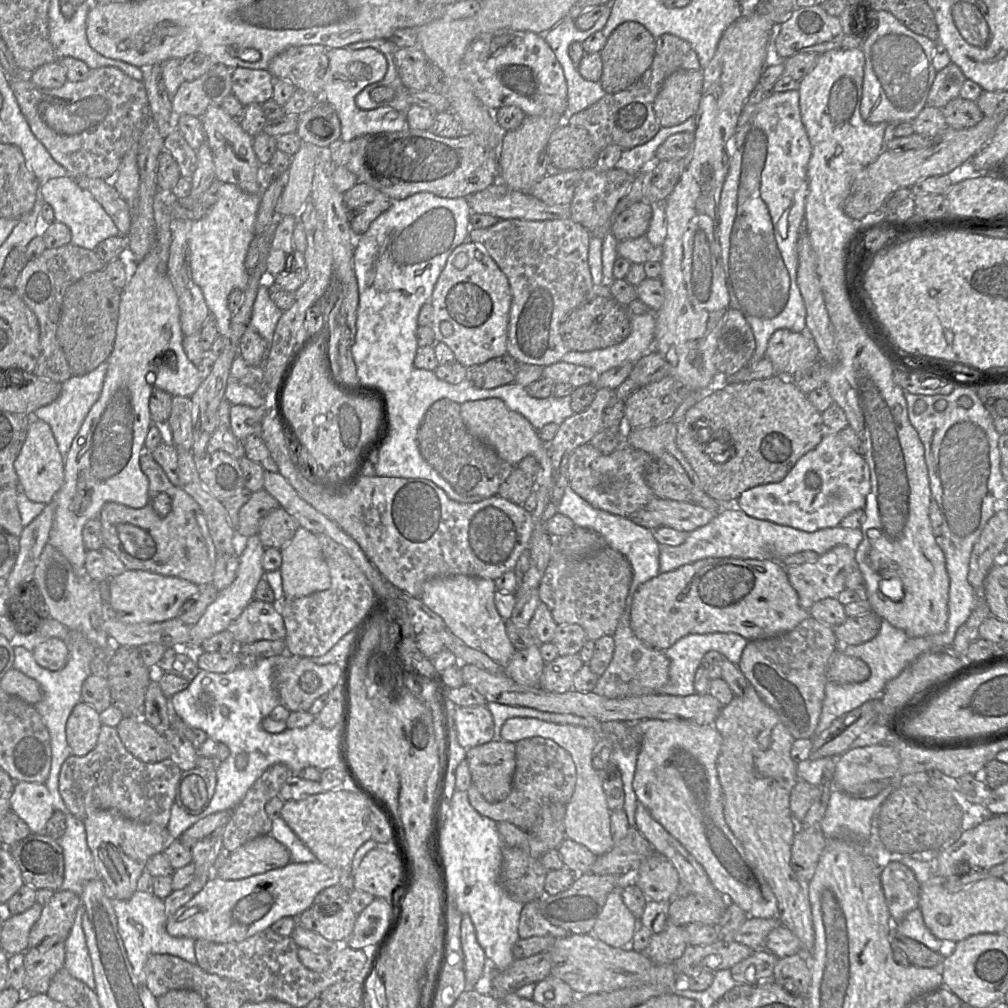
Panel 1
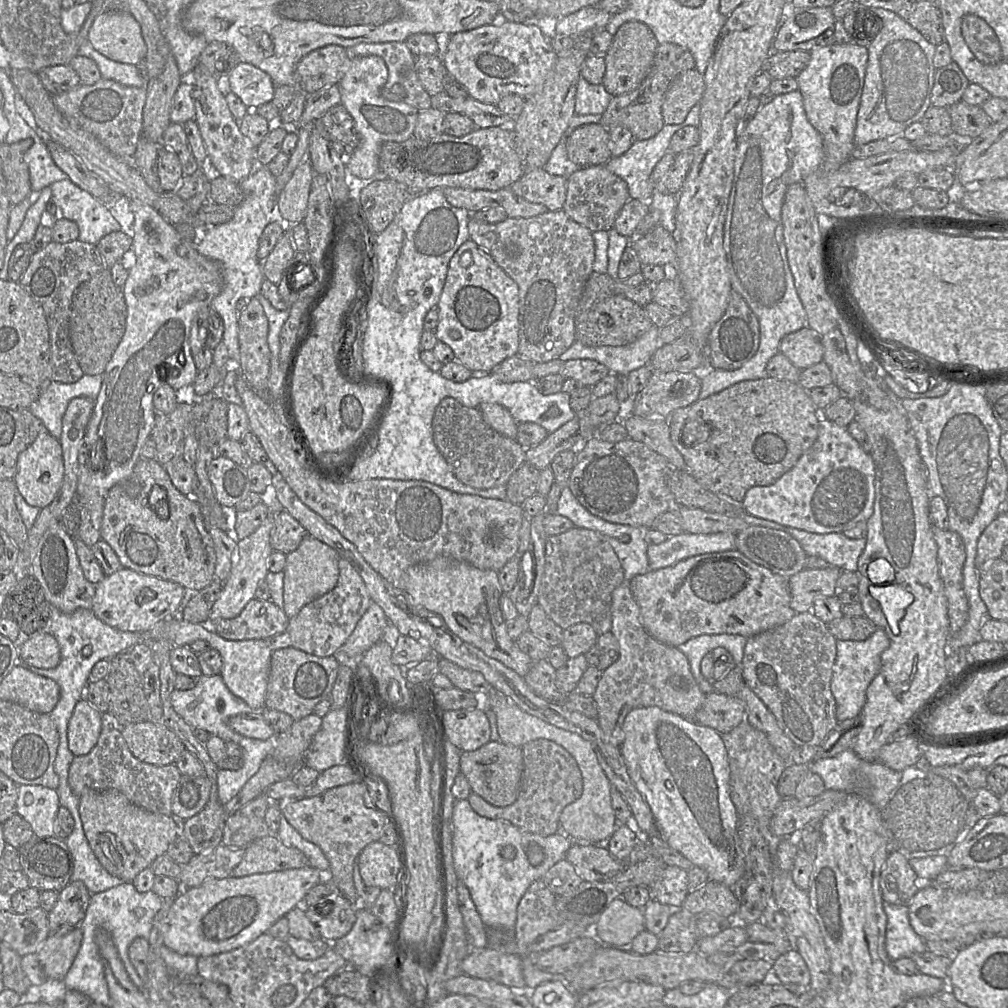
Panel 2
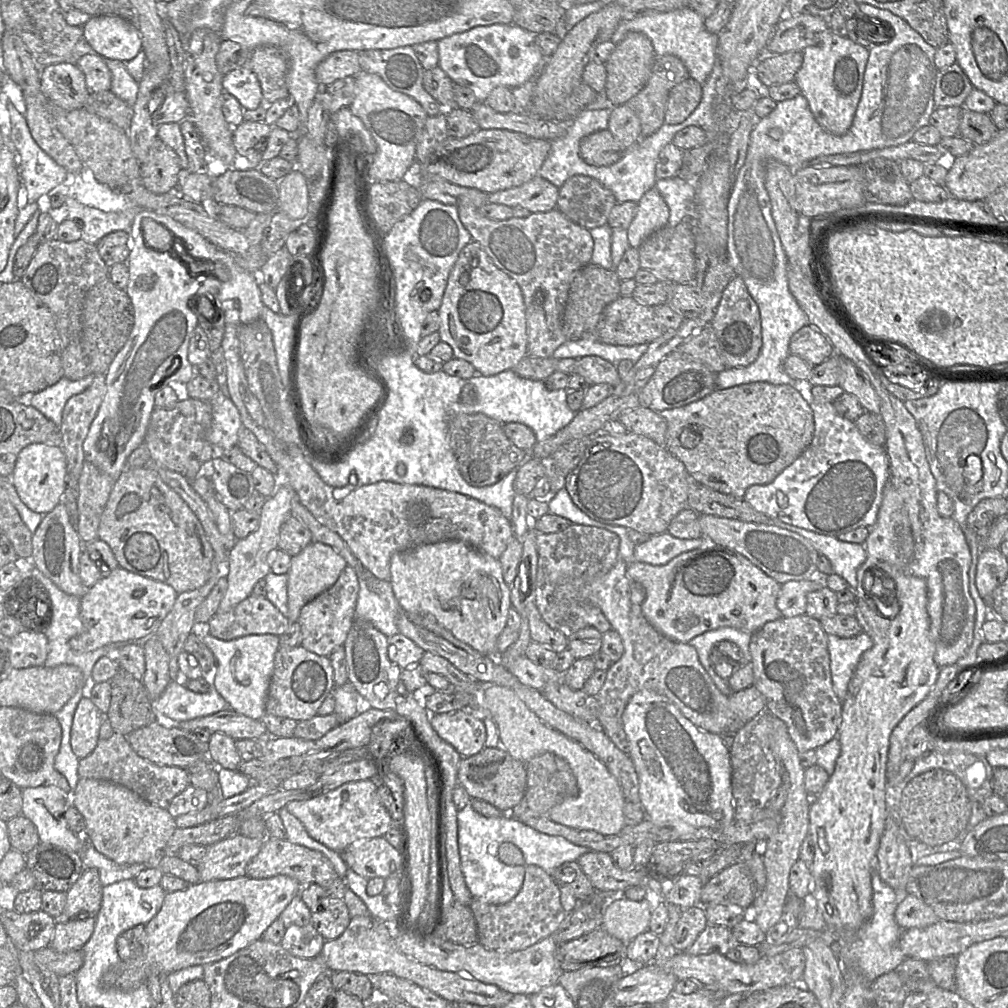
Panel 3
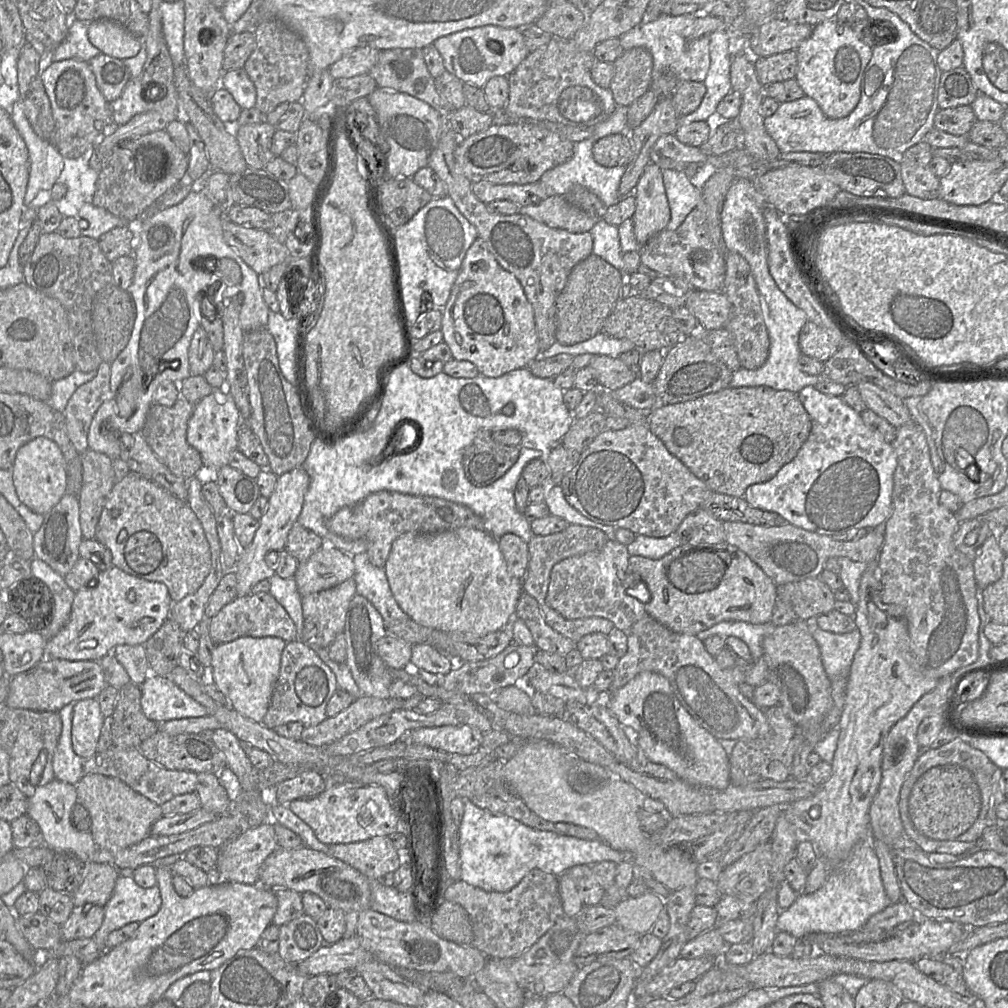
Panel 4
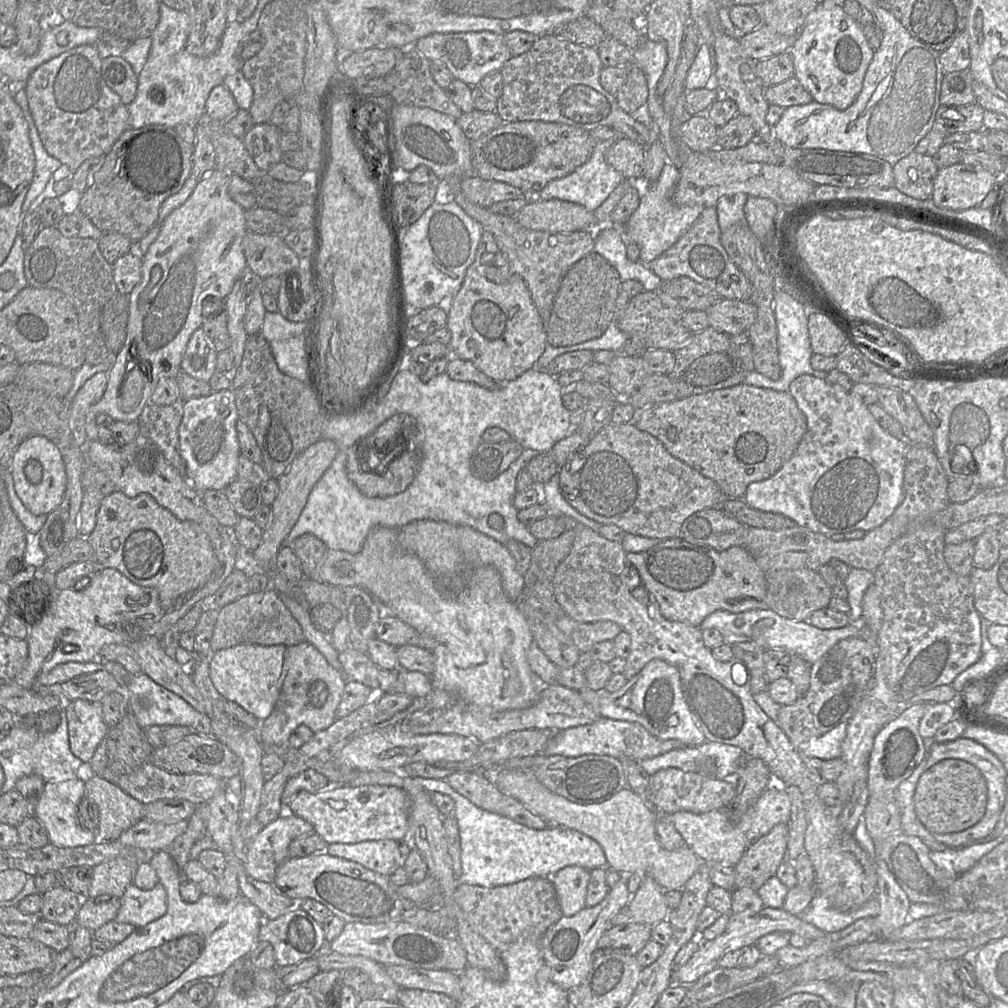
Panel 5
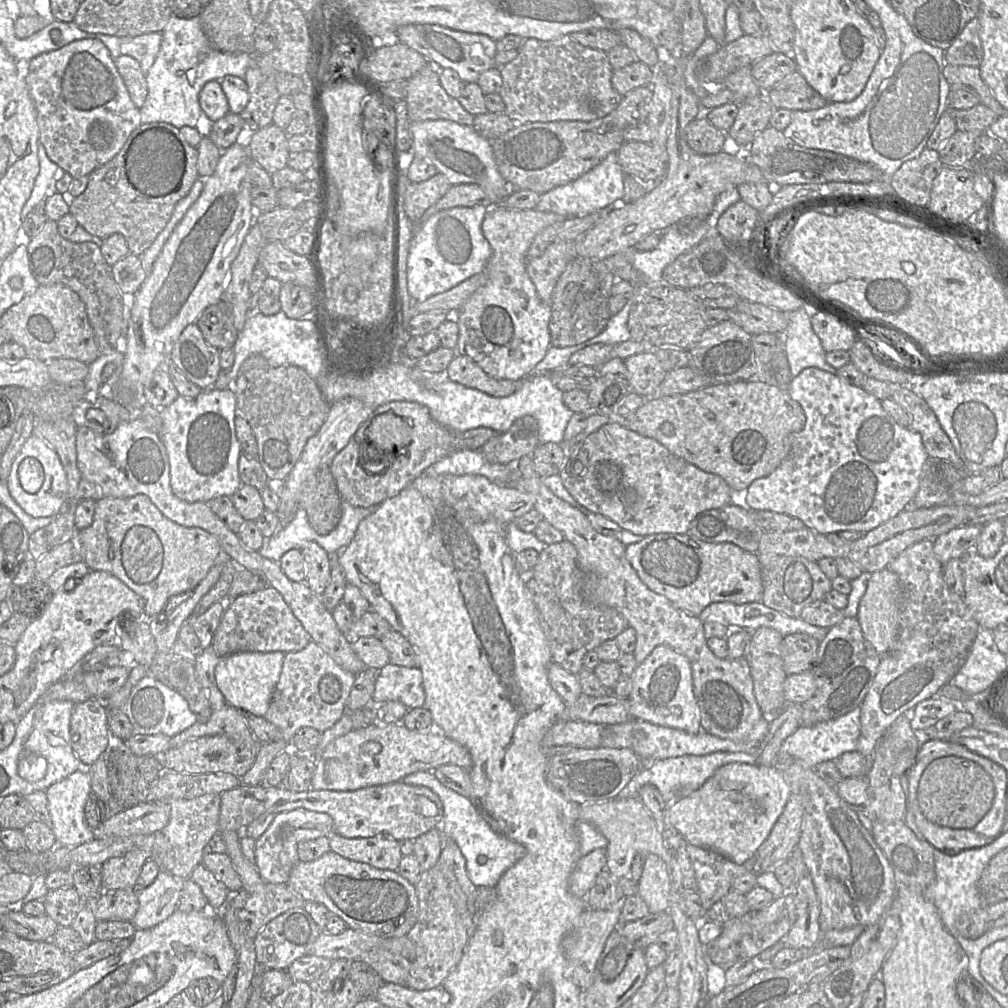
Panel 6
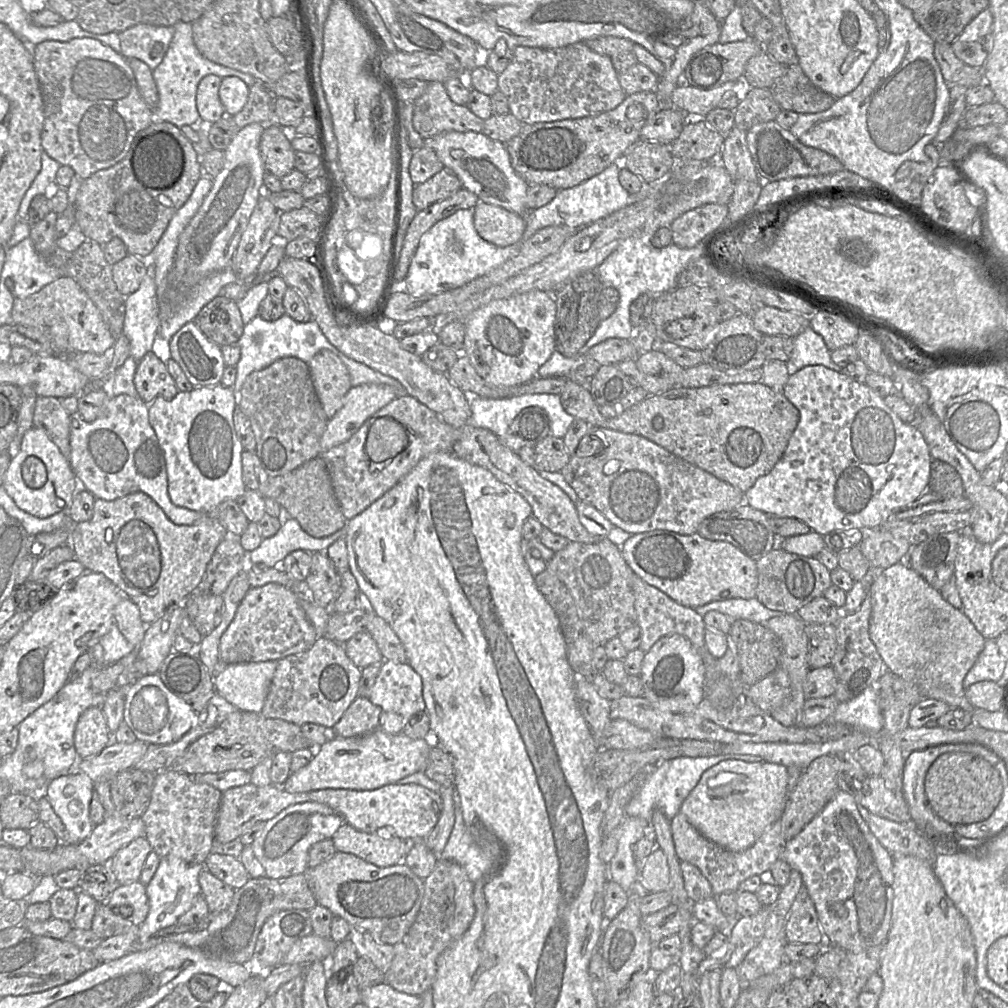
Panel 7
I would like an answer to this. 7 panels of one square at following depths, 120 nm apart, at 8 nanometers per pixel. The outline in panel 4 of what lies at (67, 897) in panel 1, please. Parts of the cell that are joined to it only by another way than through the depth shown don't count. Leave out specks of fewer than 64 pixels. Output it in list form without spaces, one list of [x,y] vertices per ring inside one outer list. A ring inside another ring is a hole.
[[[87,862],[87,872],[79,888],[73,893],[74,907],[88,903],[105,907],[121,871],[109,863]]]

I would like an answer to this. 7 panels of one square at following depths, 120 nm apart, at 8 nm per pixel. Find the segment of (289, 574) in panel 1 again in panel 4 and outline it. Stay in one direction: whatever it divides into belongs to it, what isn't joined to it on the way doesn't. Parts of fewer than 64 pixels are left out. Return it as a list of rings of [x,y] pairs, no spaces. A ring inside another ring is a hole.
[[[324,542],[306,561],[298,563],[294,579],[299,594],[304,597],[335,587],[354,574],[353,557]]]

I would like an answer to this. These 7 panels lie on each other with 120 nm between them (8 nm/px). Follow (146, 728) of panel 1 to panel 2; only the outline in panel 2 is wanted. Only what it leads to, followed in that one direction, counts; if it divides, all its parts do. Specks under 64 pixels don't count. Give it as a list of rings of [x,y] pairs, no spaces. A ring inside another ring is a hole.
[[[162,722],[133,723],[122,727],[121,732],[131,753],[149,764],[175,764],[186,750],[175,732]]]

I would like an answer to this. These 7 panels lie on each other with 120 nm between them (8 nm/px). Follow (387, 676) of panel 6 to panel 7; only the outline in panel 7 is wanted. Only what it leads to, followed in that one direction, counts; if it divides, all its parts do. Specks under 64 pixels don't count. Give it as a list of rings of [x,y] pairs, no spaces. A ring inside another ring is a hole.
[[[384,660],[368,699],[382,712],[409,718],[426,710],[421,676],[407,663]]]

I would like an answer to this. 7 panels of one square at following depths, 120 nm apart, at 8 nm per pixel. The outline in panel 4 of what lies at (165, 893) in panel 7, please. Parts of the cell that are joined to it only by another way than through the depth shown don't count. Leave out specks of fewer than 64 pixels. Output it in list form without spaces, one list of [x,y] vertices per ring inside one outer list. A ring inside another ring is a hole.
[[[132,871],[121,872],[113,893],[104,907],[105,915],[101,927],[92,937],[100,951],[107,950],[108,935],[131,923],[140,923],[158,913],[162,898],[158,885],[151,888],[138,886]]]

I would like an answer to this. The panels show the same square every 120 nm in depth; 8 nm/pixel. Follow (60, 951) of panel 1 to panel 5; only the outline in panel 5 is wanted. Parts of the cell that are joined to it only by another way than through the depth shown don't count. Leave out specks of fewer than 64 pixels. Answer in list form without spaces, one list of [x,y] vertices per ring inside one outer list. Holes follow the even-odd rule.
[[[111,896],[100,903],[96,903],[94,899],[84,898],[75,920],[94,932],[102,925],[114,920],[120,907],[121,898],[119,897]]]

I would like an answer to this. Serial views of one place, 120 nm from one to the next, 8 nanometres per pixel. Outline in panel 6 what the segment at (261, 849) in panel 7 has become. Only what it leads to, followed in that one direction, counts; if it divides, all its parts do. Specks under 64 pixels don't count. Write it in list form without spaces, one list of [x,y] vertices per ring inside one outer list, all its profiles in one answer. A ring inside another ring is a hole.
[[[303,808],[278,813],[266,831],[256,840],[254,864],[266,882],[287,883],[292,868],[300,861],[297,852],[298,844],[322,836],[330,837],[333,832],[333,820],[326,813]]]

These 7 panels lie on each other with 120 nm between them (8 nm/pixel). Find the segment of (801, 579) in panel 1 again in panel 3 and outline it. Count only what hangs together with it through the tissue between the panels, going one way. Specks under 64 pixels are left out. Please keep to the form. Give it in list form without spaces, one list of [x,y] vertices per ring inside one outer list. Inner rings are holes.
[[[816,576],[808,580],[789,581],[781,585],[777,607],[781,618],[791,618],[806,614],[809,593],[825,586],[824,578]]]

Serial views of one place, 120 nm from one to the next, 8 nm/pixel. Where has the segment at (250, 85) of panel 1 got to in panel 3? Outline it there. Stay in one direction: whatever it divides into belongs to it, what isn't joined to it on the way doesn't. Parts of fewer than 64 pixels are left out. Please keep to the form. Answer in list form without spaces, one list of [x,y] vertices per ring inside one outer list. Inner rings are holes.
[[[248,62],[224,75],[222,86],[224,91],[239,101],[244,110],[256,109],[261,104],[262,89]]]

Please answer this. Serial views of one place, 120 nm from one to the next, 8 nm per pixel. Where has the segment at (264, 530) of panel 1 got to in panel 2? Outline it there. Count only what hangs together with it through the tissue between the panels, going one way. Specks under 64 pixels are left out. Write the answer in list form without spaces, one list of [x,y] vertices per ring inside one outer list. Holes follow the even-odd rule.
[[[280,510],[274,517],[270,532],[270,543],[273,551],[289,554],[296,550],[307,535],[305,528],[286,510]]]

